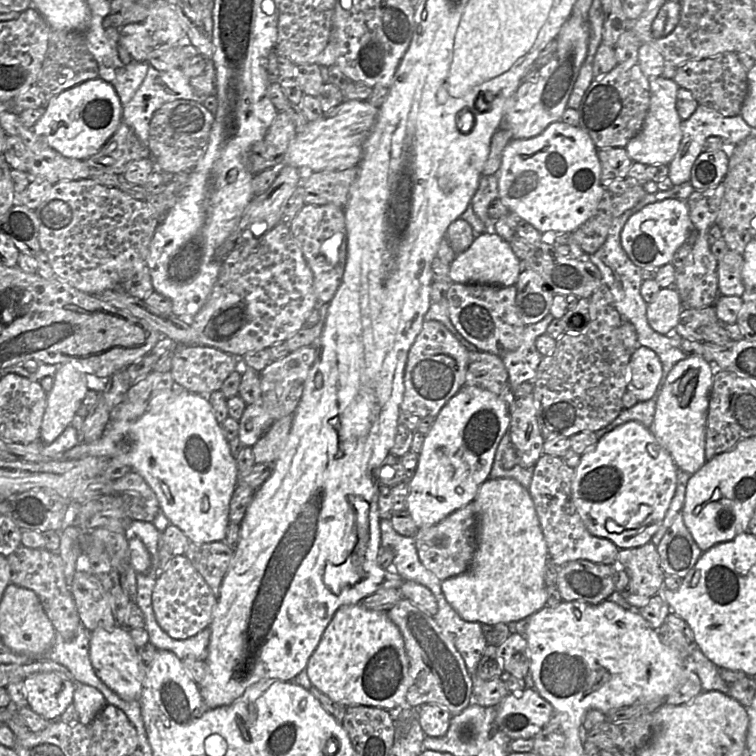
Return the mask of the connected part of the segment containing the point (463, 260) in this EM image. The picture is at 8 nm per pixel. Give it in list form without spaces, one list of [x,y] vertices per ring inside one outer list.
[[[497,233],[476,235],[470,247],[456,255],[450,264],[449,279],[453,283],[483,283],[500,286],[515,285],[521,272],[521,262],[511,250],[509,242]]]

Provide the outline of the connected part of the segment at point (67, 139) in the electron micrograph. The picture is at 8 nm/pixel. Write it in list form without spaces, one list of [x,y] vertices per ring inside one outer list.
[[[97,77],[64,90],[45,104],[45,112],[32,127],[47,144],[65,157],[85,161],[96,154],[122,122],[123,105],[114,87]]]

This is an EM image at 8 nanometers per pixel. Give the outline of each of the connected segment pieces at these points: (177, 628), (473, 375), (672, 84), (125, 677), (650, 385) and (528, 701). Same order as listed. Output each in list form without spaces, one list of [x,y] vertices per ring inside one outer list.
[[[183,555],[171,557],[156,579],[152,607],[161,629],[174,639],[190,638],[209,627],[217,598],[201,574]]]
[[[469,351],[465,385],[477,386],[500,395],[507,384],[508,372],[501,356]]]
[[[659,76],[650,79],[649,87],[650,106],[648,113],[641,130],[628,142],[625,150],[633,162],[644,165],[669,165],[676,155],[682,139],[682,120],[676,108],[676,97],[679,86],[673,79]]]
[[[116,625],[113,629],[96,628],[90,632],[89,654],[97,676],[108,688],[124,700],[139,701],[147,666],[144,665],[126,627]]]
[[[637,346],[629,363],[627,390],[639,402],[651,399],[657,390],[662,372],[658,355],[650,348]]]
[[[536,689],[508,693],[497,705],[496,724],[511,740],[529,739],[541,731],[555,714],[552,705]]]

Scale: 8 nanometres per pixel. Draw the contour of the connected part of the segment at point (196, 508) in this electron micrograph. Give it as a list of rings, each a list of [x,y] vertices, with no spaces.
[[[175,381],[172,391],[172,395],[153,398],[147,412],[136,421],[112,420],[110,416],[99,439],[91,443],[79,443],[60,455],[60,458],[54,459],[72,460],[87,456],[117,459],[146,480],[157,496],[160,510],[191,542],[204,544],[223,541],[230,522],[230,500],[238,484],[237,461],[231,455],[229,442],[223,435],[209,400],[187,391]]]

